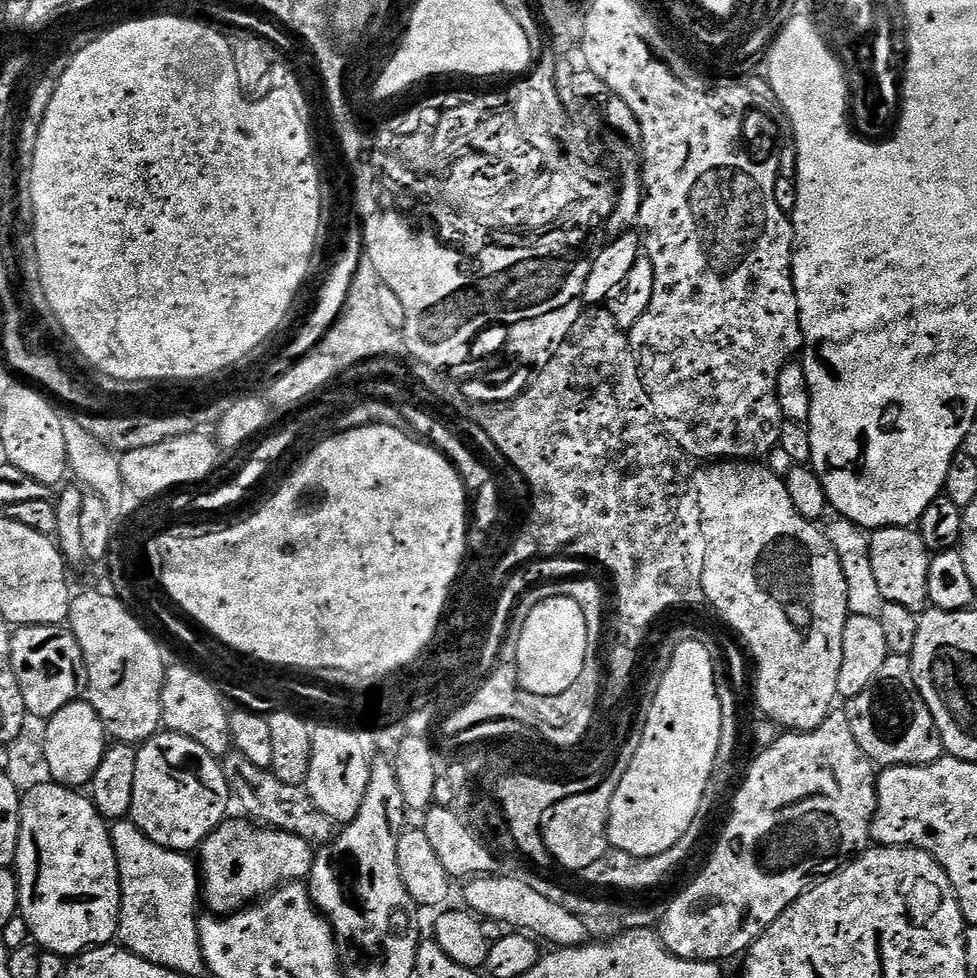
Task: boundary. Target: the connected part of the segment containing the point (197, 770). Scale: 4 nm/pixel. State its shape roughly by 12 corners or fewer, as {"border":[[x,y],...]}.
{"border":[[161,730],[139,745],[130,819],[199,849],[234,797],[223,763]]}

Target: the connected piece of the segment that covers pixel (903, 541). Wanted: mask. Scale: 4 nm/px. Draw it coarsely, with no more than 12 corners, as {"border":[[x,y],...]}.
{"border":[[877,528],[870,563],[889,604],[929,607],[919,531]]}

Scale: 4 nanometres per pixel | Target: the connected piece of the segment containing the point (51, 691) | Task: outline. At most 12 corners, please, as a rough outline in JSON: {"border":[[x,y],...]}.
{"border":[[13,631],[24,711],[47,722],[88,690],[76,635]]}

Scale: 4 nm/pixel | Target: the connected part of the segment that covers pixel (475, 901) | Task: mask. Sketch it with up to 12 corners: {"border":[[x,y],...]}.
{"border":[[481,875],[465,905],[485,921],[549,940],[589,943],[584,918],[538,894],[527,879]]}

